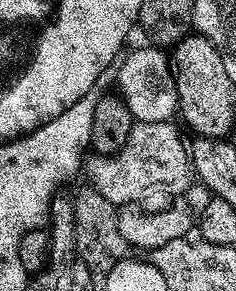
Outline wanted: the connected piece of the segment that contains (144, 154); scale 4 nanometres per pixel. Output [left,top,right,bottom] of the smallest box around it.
[90,122,192,210]

